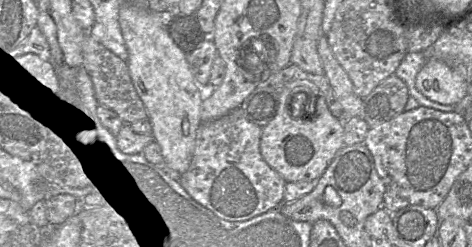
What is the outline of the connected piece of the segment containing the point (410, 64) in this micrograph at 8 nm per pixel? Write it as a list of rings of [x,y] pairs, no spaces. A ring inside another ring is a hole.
[[[408,52],[400,62],[395,75],[402,79],[410,96],[414,97],[419,105],[433,108],[442,112],[455,112],[456,106],[443,105],[426,98],[415,86],[415,79],[418,72],[427,61],[425,52]]]

